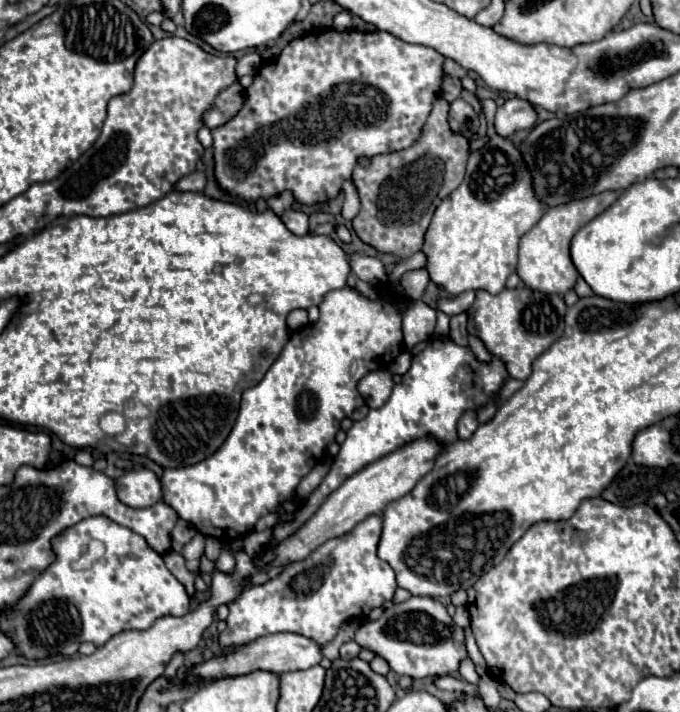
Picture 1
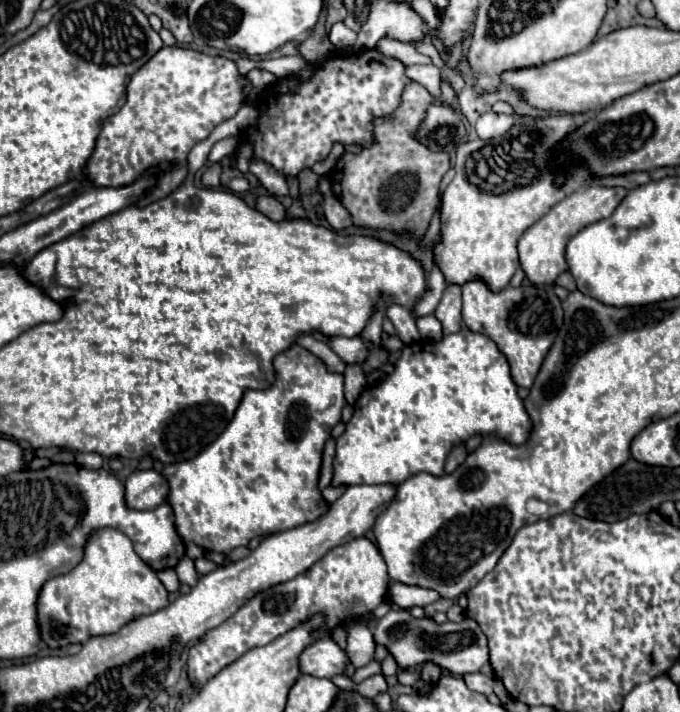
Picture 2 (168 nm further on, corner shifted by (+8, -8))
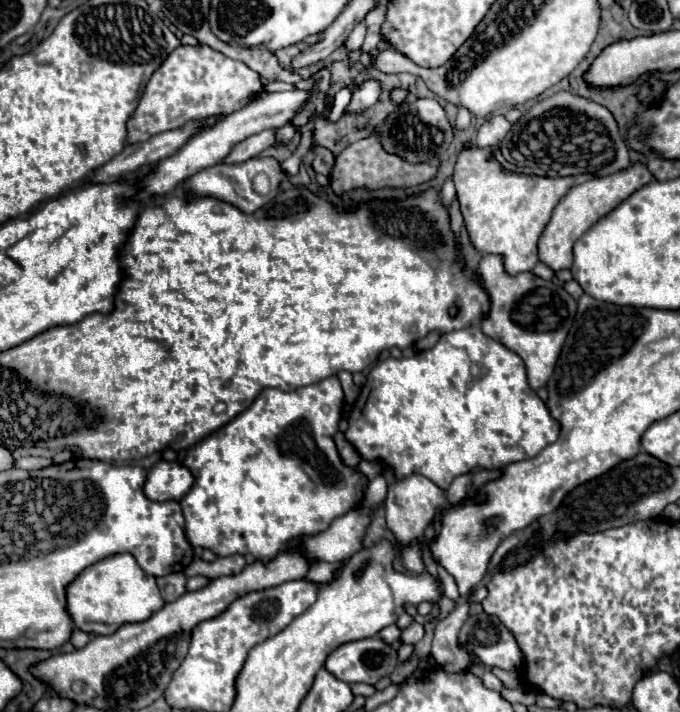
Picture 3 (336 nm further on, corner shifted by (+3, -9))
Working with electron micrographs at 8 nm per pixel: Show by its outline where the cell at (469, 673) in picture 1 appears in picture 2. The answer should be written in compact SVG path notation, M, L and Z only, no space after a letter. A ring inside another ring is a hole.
M468 673L462 677L464 683L472 689L472 691L478 691L482 695L490 695L492 693L492 683L494 679L488 677L488 675L482 675L482 673Z

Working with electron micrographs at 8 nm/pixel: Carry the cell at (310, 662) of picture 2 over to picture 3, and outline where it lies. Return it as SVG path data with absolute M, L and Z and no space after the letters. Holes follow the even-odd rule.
M365 638L339 646L325 662L325 668L343 682L375 684L389 676L399 664L397 650L381 638Z

